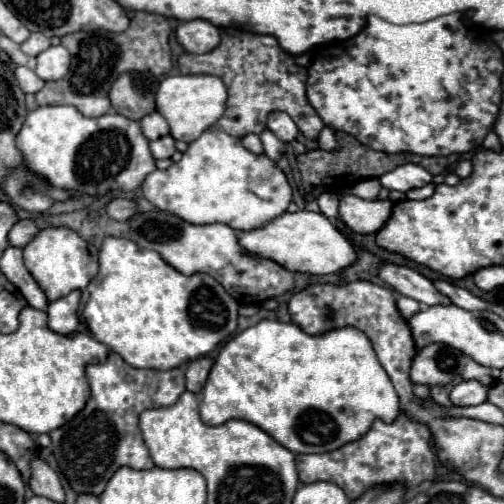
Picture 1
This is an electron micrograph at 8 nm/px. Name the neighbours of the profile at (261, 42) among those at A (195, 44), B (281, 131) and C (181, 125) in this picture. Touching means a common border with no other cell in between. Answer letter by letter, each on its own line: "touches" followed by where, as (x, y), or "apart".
A: touches (208, 51)
B: touches (285, 113)
C: touches (223, 85)

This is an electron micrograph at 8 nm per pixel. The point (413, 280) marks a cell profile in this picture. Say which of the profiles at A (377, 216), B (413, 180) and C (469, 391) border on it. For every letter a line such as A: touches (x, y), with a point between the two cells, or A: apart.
A: apart
B: apart
C: apart

